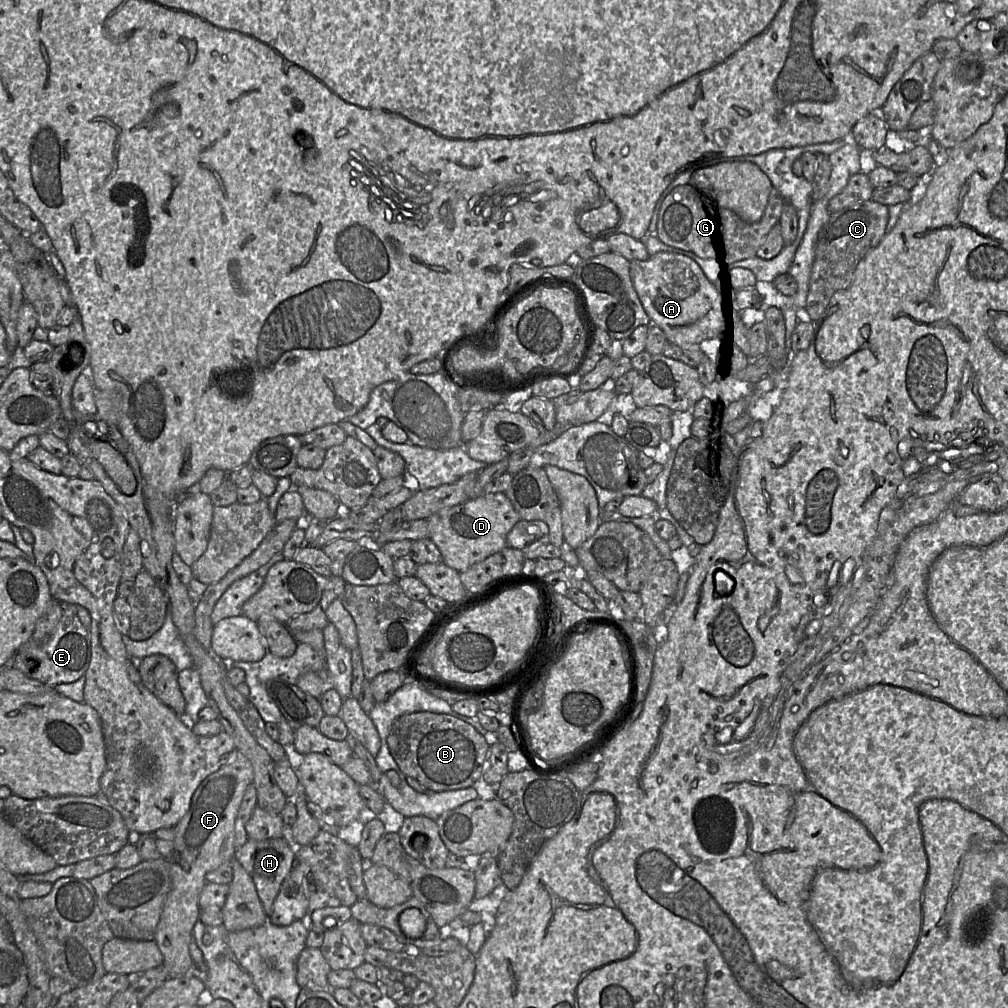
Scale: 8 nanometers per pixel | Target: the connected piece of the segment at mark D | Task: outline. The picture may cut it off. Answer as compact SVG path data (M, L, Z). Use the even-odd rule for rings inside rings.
M503 492L482 494L462 504L442 508L427 518L429 539L439 549L442 562L459 573L504 549L508 533L519 520Z

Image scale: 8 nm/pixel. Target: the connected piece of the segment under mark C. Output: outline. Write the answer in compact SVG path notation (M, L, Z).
M865 200L831 213L818 233L815 259L812 266L805 309L811 321L825 312L835 292L847 288L856 267L863 257L873 250L886 234L889 209L885 204Z

